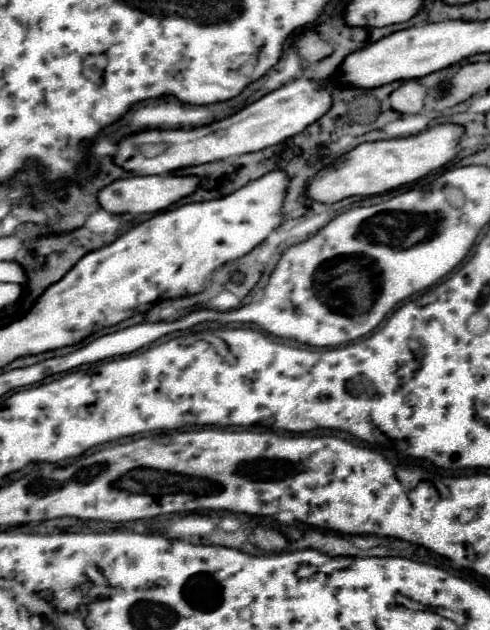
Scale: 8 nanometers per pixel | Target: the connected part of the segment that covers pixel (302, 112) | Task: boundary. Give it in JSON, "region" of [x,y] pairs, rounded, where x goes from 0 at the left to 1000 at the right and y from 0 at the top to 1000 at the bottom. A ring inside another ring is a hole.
{"region":[[[608,124],[535,152],[490,178],[424,200],[392,206],[298,206],[253,219],[237,238],[237,260],[273,276],[335,276],[363,267],[453,254],[465,248],[527,241],[563,232],[653,190],[678,171],[678,146],[637,124]]]}

